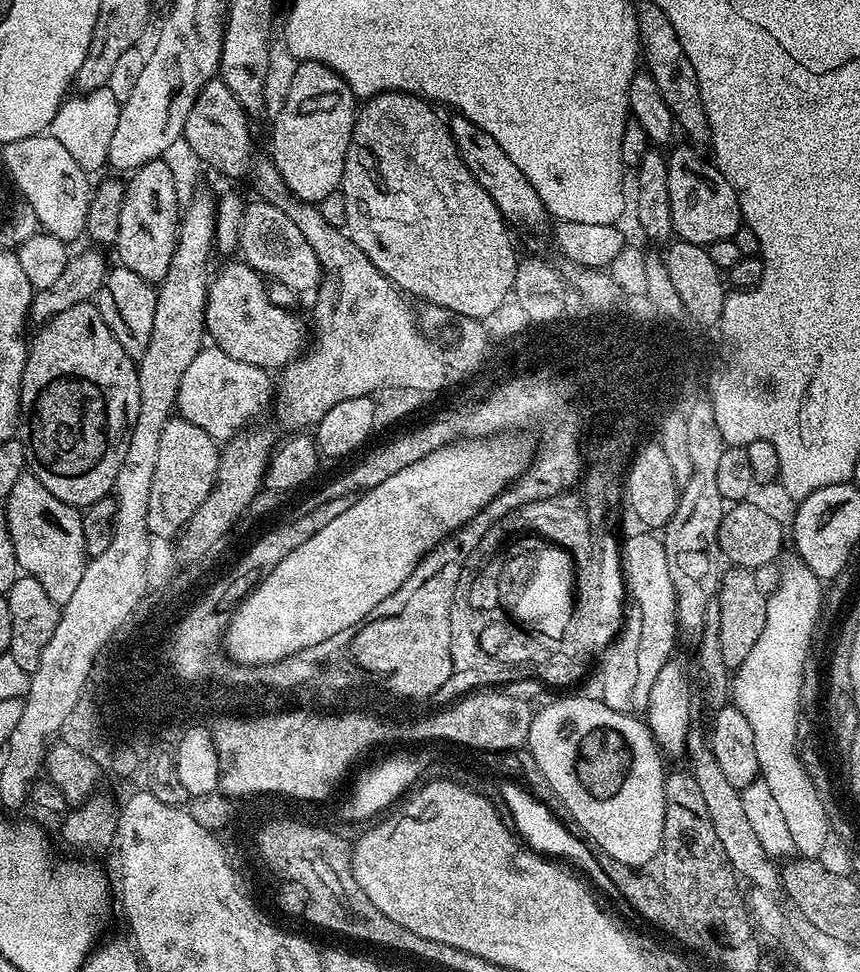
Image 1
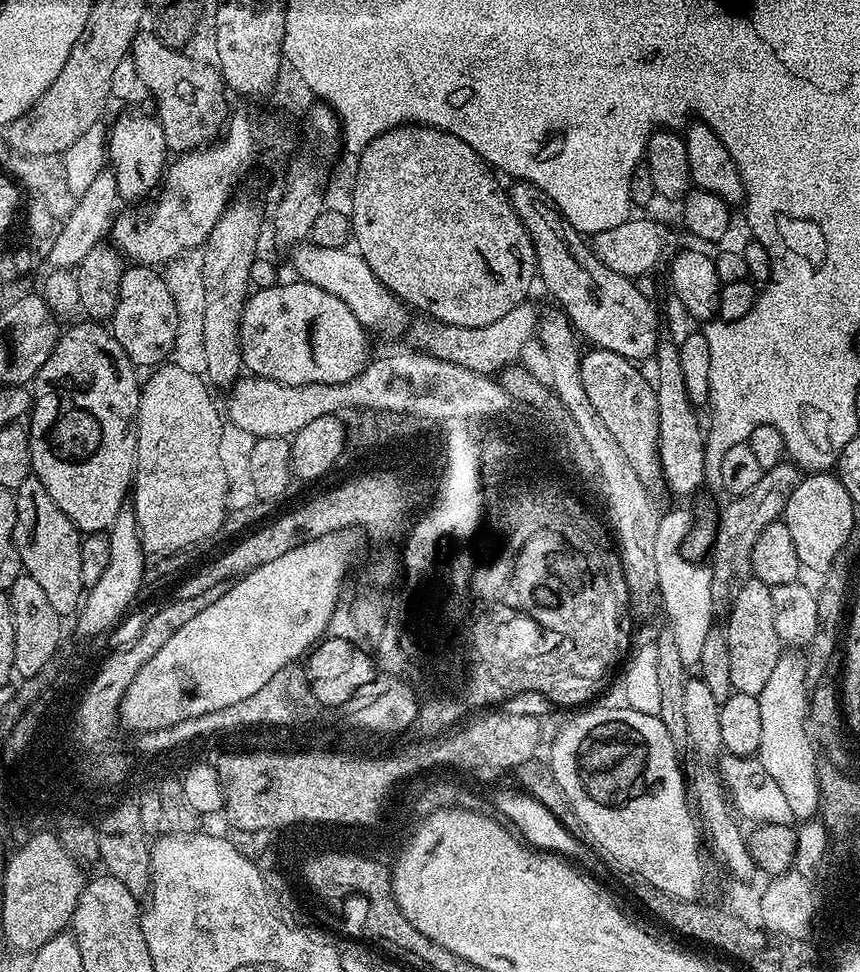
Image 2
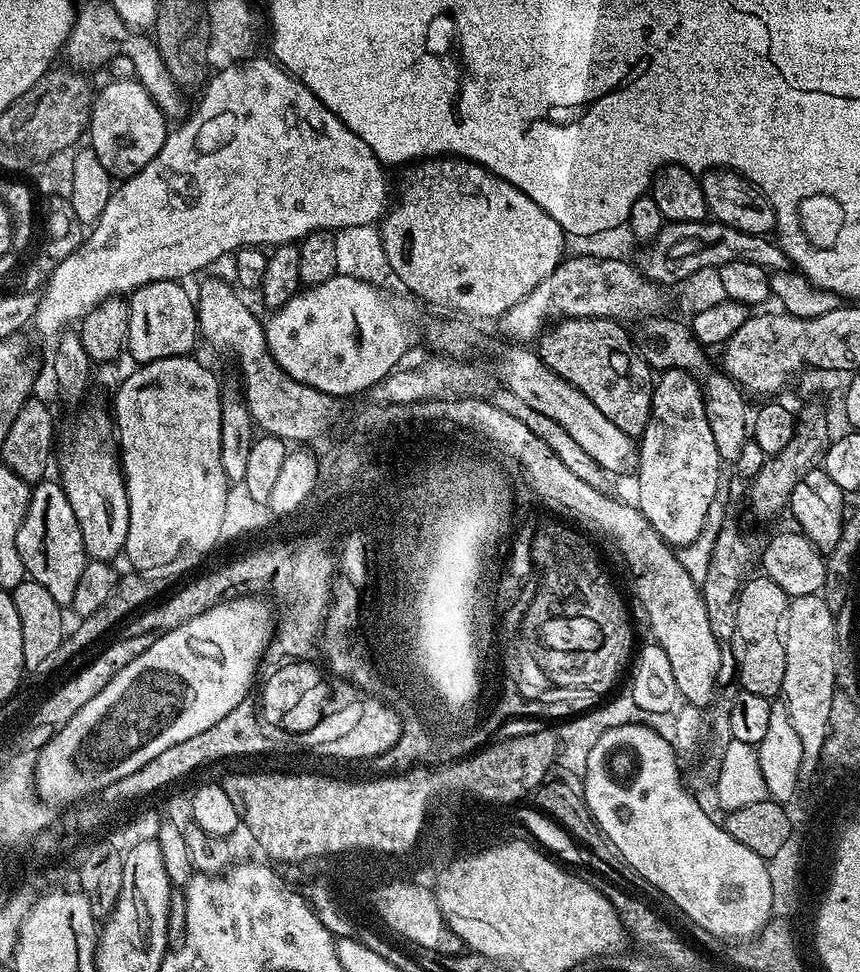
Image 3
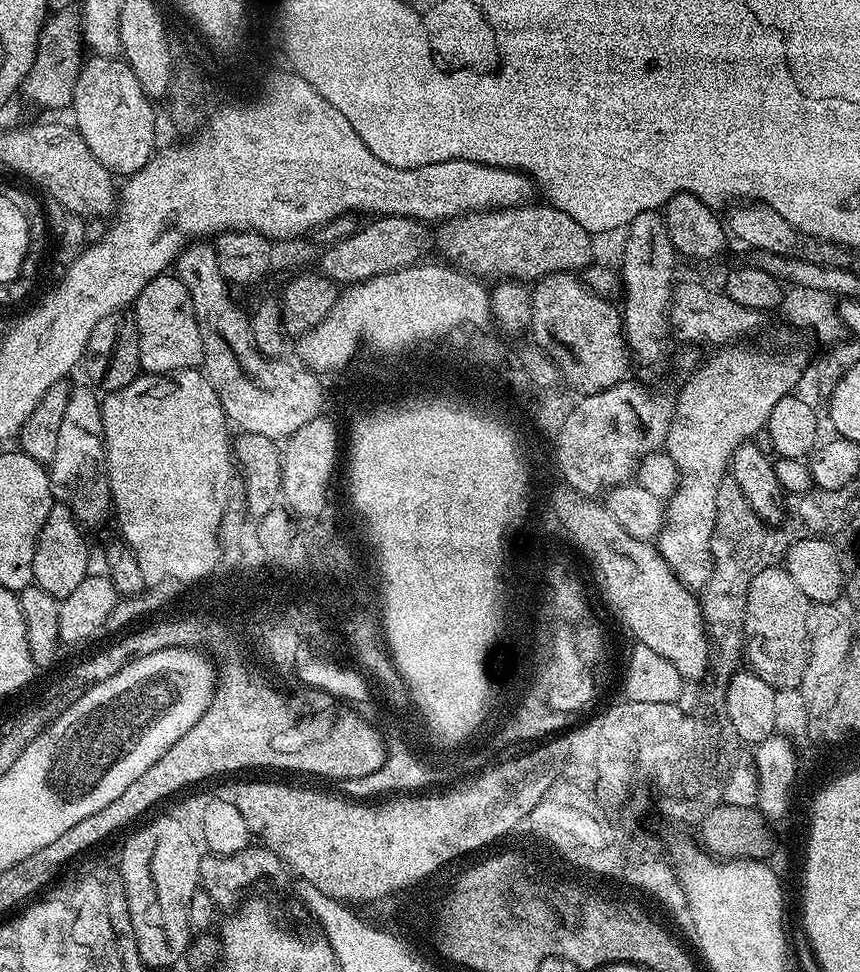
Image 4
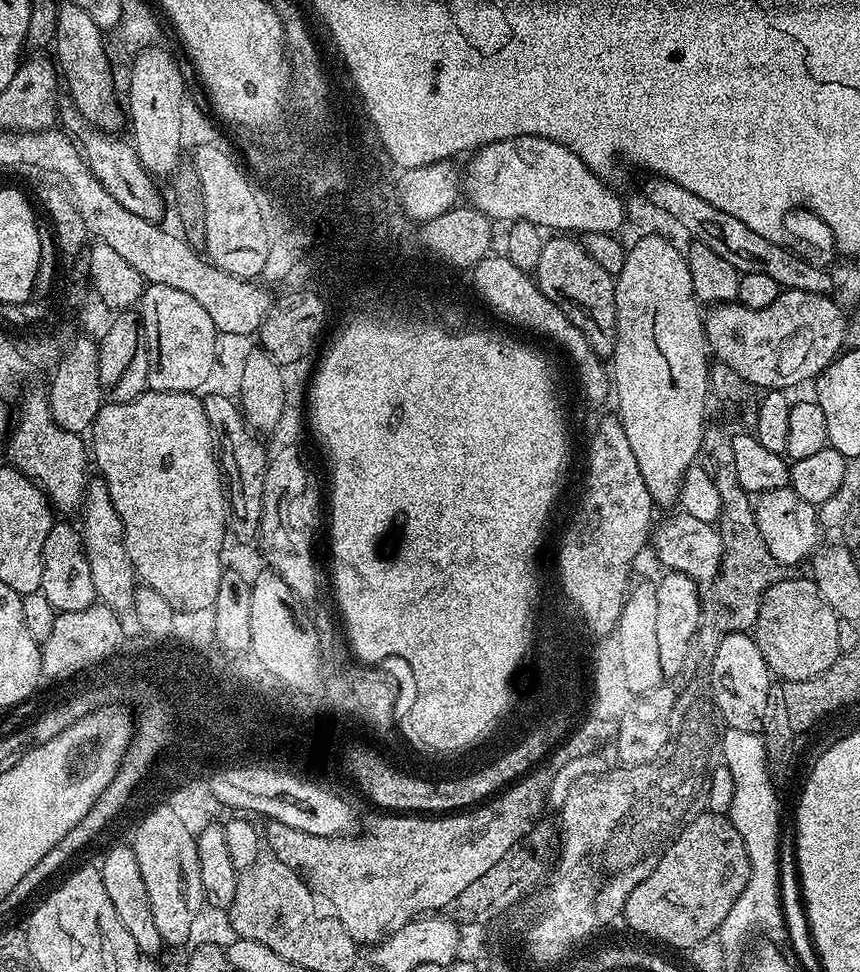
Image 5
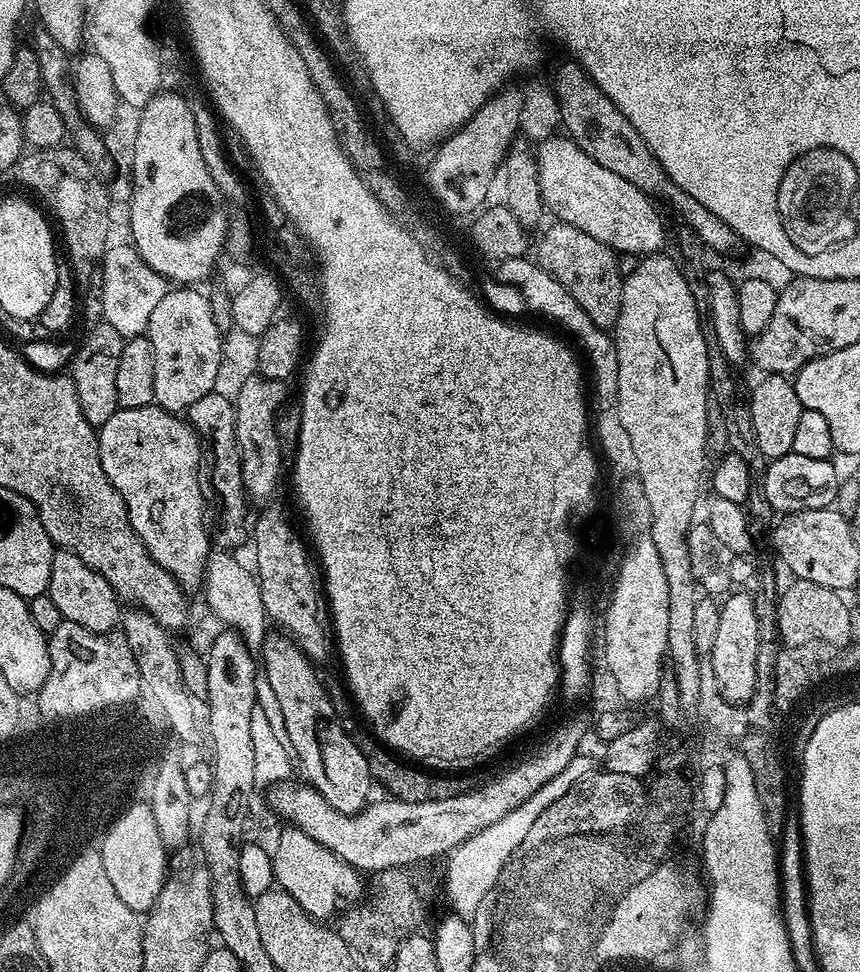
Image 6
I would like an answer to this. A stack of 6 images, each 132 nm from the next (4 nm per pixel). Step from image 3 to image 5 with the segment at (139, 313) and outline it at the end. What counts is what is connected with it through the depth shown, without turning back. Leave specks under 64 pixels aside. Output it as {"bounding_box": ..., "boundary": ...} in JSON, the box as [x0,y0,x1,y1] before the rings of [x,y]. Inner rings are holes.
{"bounding_box":[138,284,218,393],"boundary":[[[161,284],[145,287],[138,311],[148,343],[148,388],[153,392],[199,393],[216,366],[218,333],[210,314],[190,294]]]}

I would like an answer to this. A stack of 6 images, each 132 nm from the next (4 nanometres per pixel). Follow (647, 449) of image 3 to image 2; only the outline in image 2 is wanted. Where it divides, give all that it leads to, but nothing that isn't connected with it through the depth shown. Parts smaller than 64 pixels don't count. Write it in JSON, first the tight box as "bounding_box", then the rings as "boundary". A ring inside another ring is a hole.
{"bounding_box":[654,342,705,494],"boundary":[[[664,342],[657,347],[654,357],[656,376],[654,387],[658,398],[658,434],[660,435],[660,466],[667,487],[678,494],[690,494],[704,481],[705,429],[700,428],[696,417],[697,409],[688,400],[686,382],[682,376],[682,366],[677,360],[677,347]]]}

